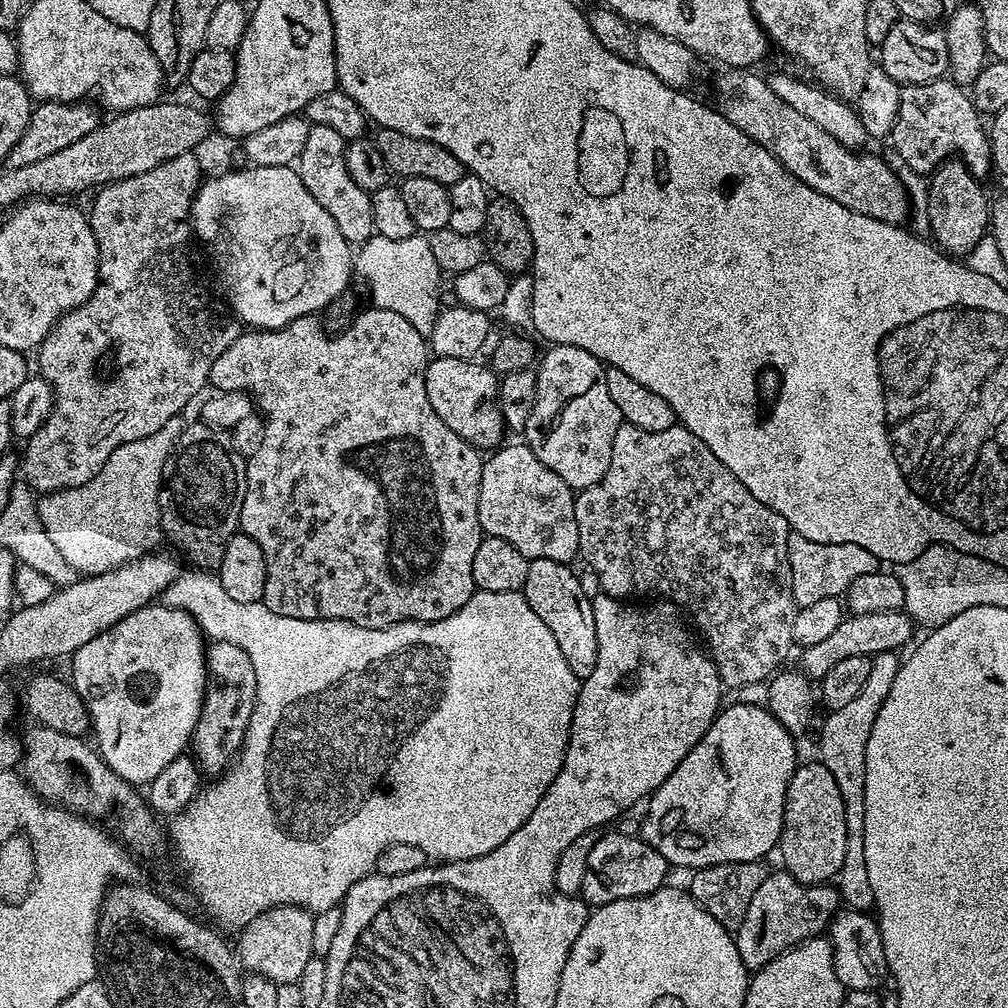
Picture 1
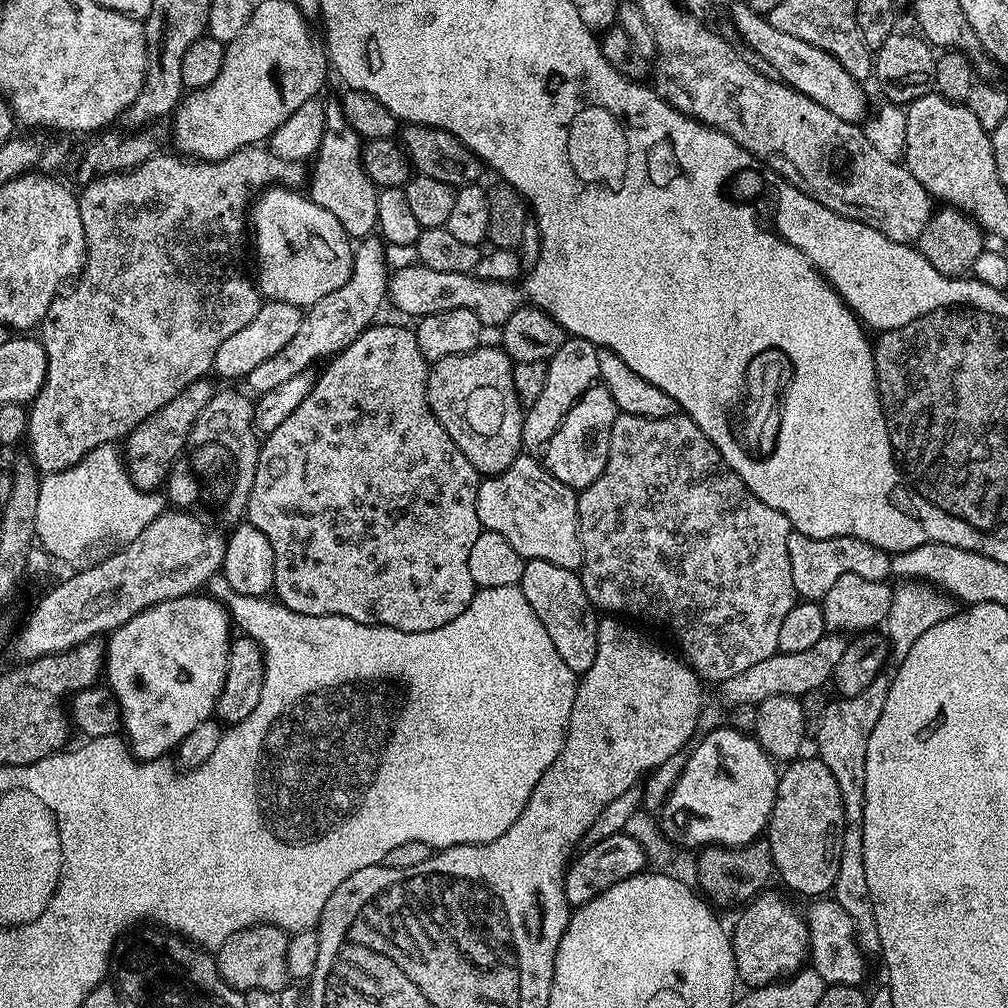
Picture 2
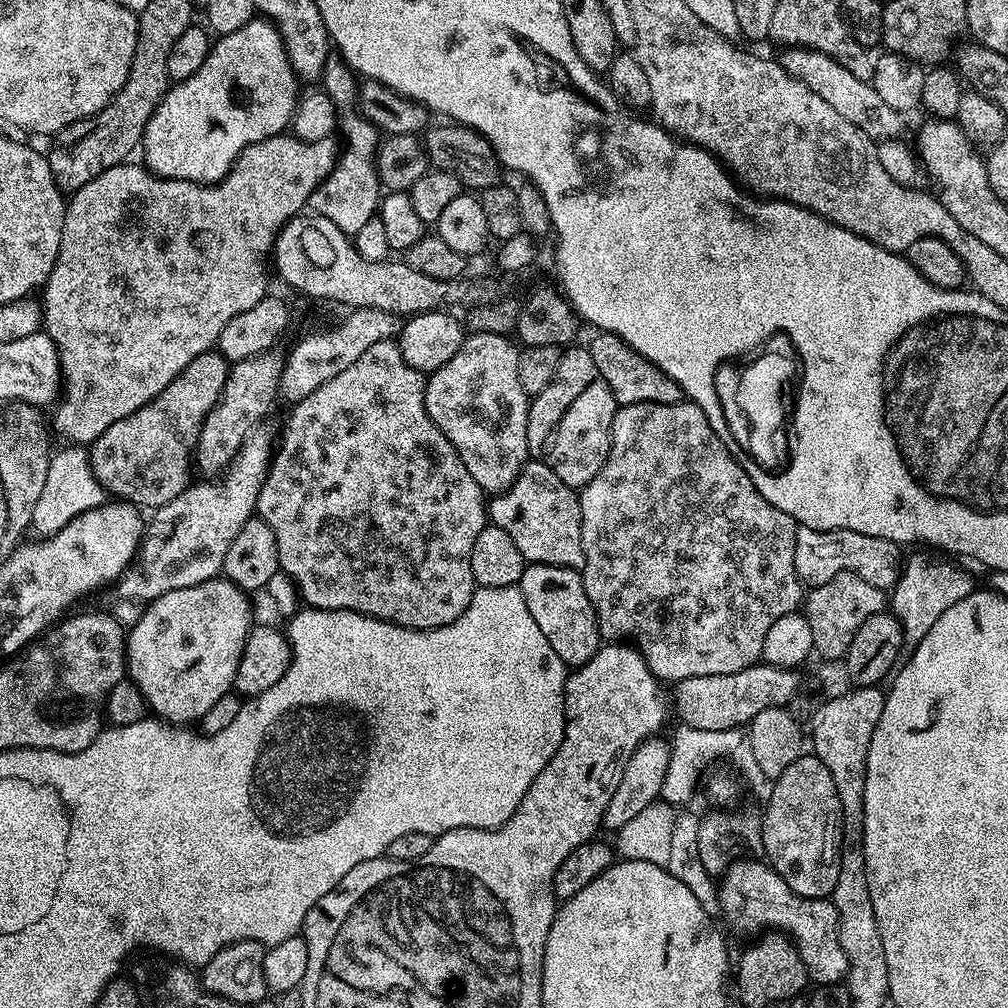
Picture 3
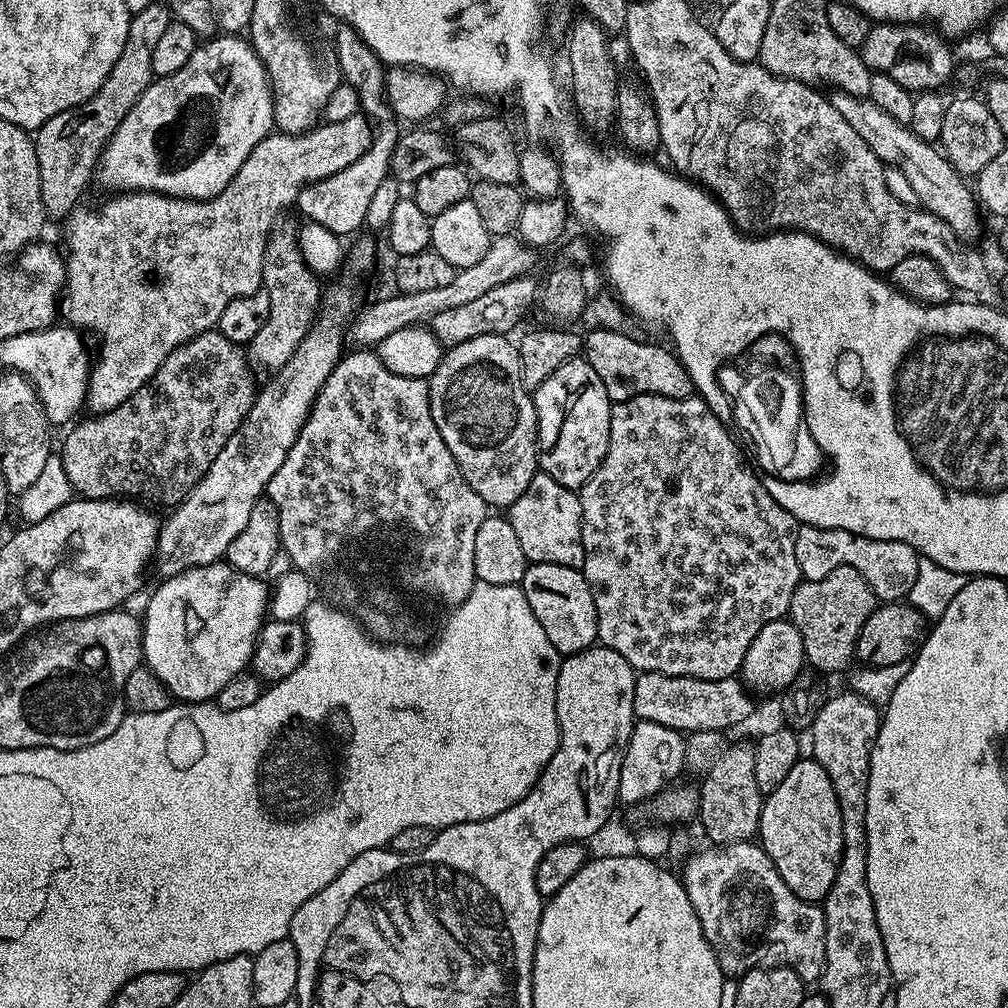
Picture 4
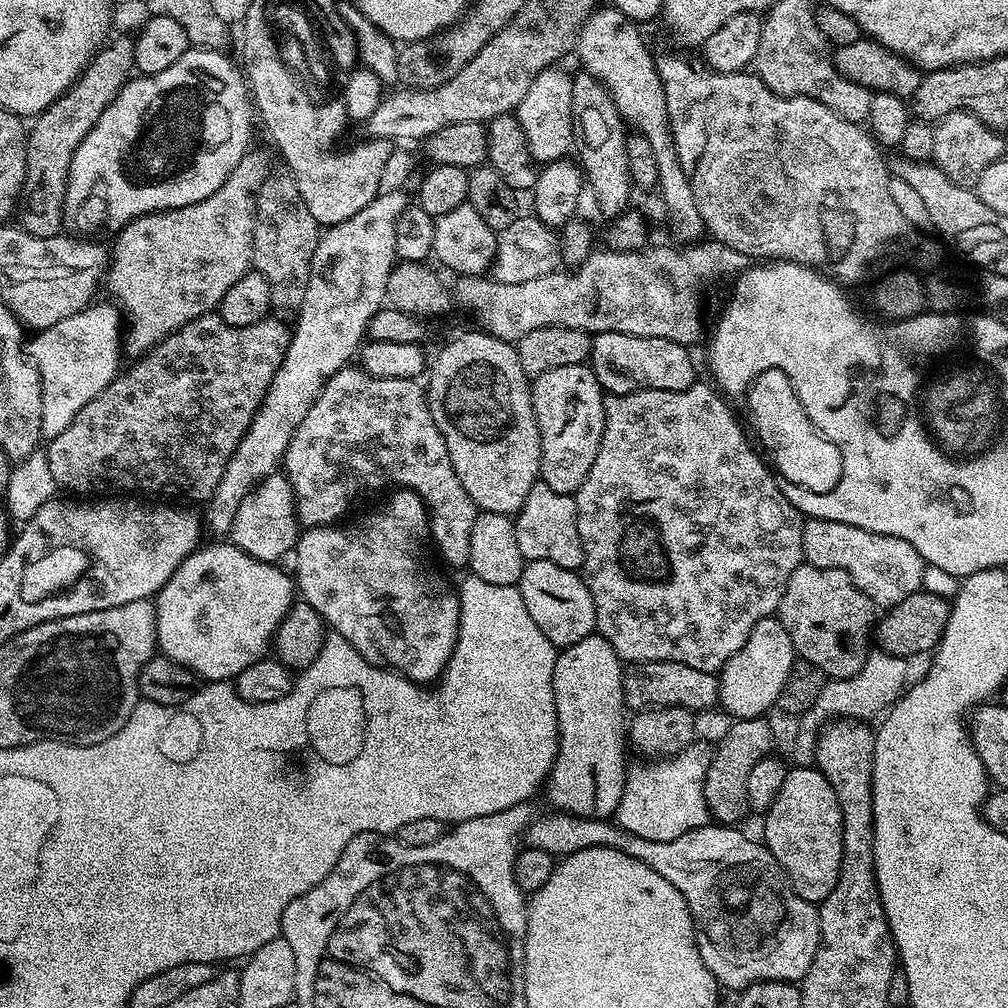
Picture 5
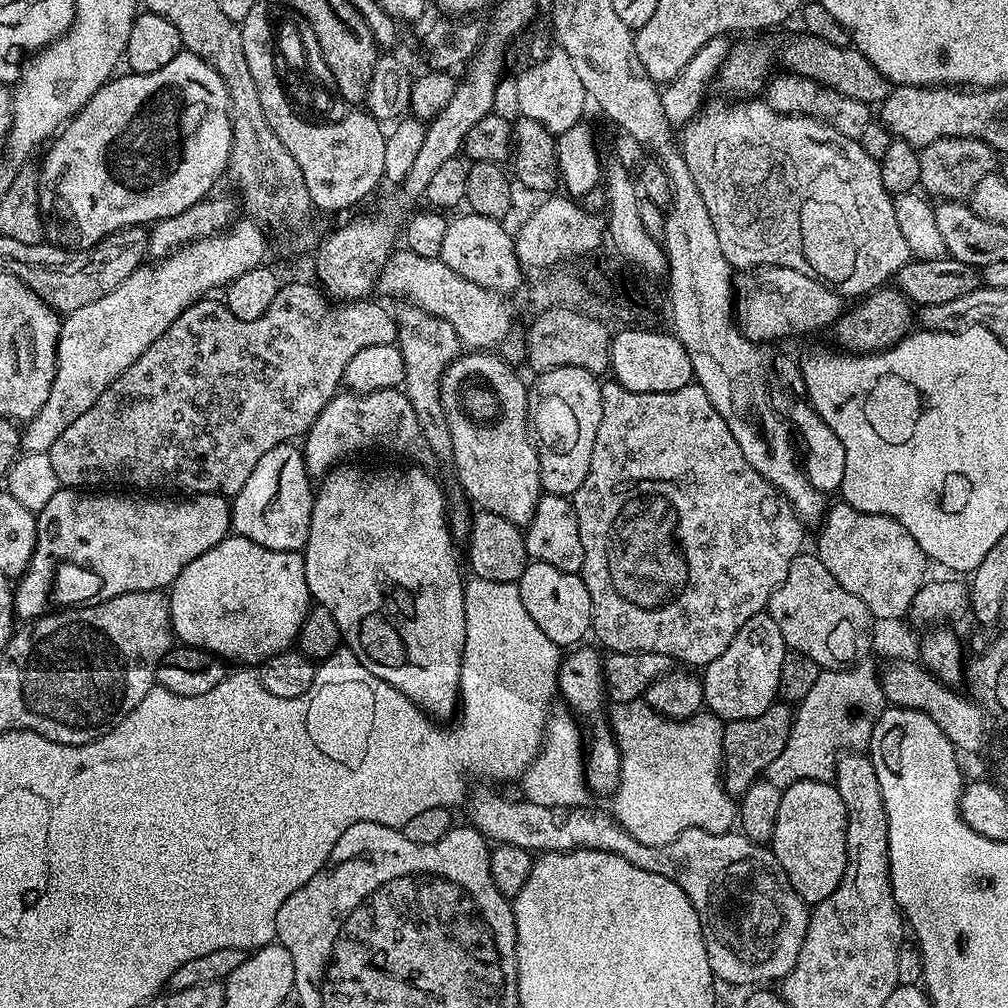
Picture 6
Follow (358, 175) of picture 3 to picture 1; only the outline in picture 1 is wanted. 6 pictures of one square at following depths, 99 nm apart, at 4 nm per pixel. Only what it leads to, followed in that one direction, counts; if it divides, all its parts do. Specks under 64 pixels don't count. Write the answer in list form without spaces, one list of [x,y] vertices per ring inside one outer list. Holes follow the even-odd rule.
[[[311,125],[306,136],[306,146],[302,146],[302,154],[295,169],[302,185],[314,196],[318,205],[334,218],[338,230],[342,230],[342,238],[346,238],[350,246],[359,246],[374,234],[374,210],[369,192],[355,184],[354,178],[350,178],[350,170],[346,170],[347,149],[348,145],[342,134],[330,130],[330,126]]]

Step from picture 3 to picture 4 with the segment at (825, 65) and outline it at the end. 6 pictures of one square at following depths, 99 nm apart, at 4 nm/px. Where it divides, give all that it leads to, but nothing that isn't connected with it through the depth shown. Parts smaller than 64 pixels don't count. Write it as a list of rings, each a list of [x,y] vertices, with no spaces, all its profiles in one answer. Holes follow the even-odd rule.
[[[833,91],[830,99],[834,110],[838,110],[838,114],[842,114],[842,118],[854,126],[854,130],[858,130],[862,142],[874,150],[881,164],[898,168],[906,174],[914,194],[918,194],[919,207],[942,218],[942,222],[946,222],[946,226],[950,226],[950,230],[954,230],[954,234],[958,234],[961,240],[976,242],[980,236],[980,216],[982,217],[978,197],[969,185],[968,188],[964,185],[967,183],[935,143],[918,138],[918,134],[914,134],[909,125],[890,118],[882,106],[870,99],[838,91]]]

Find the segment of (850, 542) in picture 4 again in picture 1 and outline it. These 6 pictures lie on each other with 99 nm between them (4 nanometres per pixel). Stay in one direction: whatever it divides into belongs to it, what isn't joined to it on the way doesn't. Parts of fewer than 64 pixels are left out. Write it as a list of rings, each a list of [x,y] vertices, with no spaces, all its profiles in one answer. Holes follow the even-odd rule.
[[[793,531],[788,533],[788,557],[797,608],[805,608],[813,602],[822,602],[822,598],[843,597],[854,578],[862,578],[862,574],[870,574],[878,568],[876,556],[870,554],[870,550],[862,550],[862,546],[810,542],[810,538],[802,538]]]

